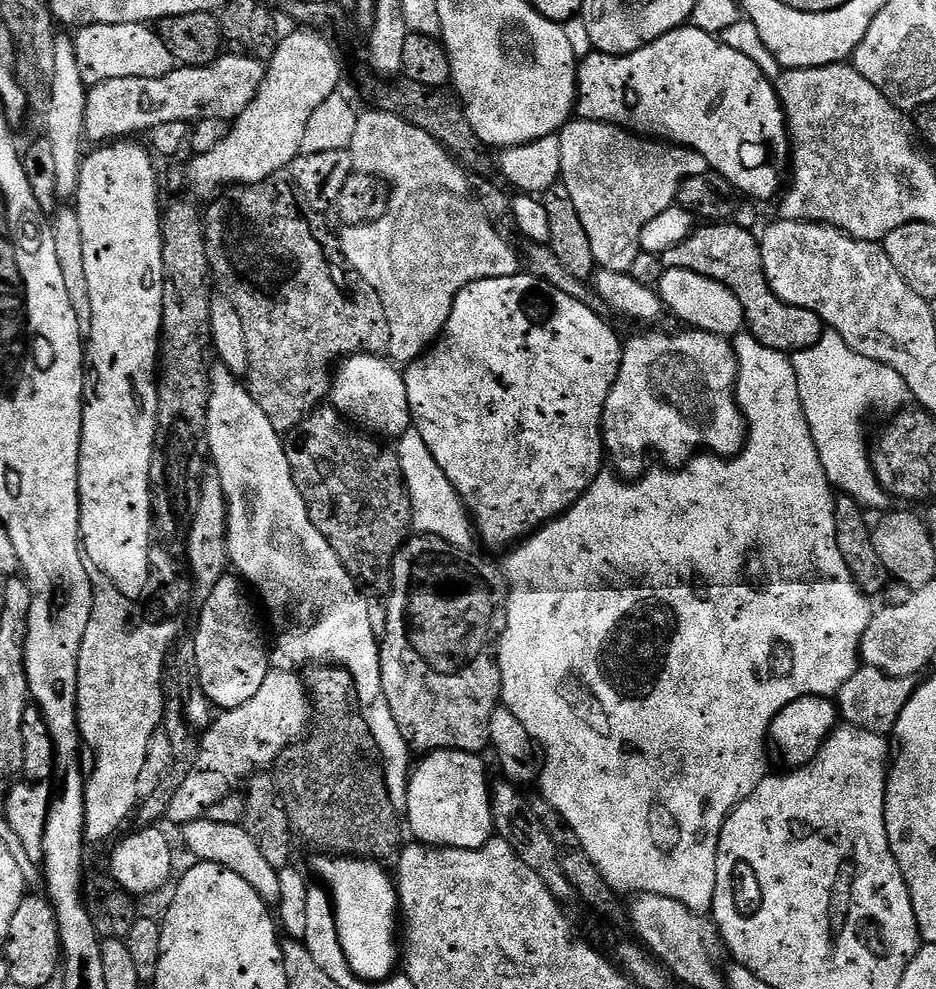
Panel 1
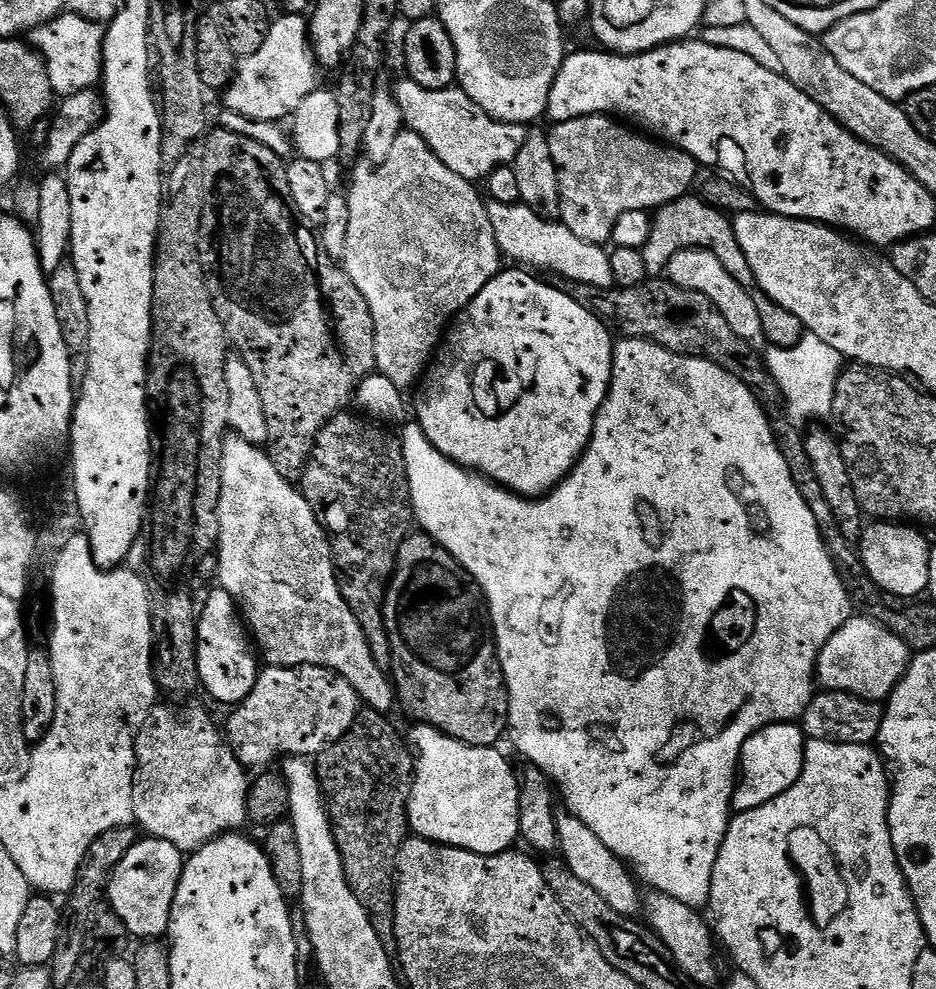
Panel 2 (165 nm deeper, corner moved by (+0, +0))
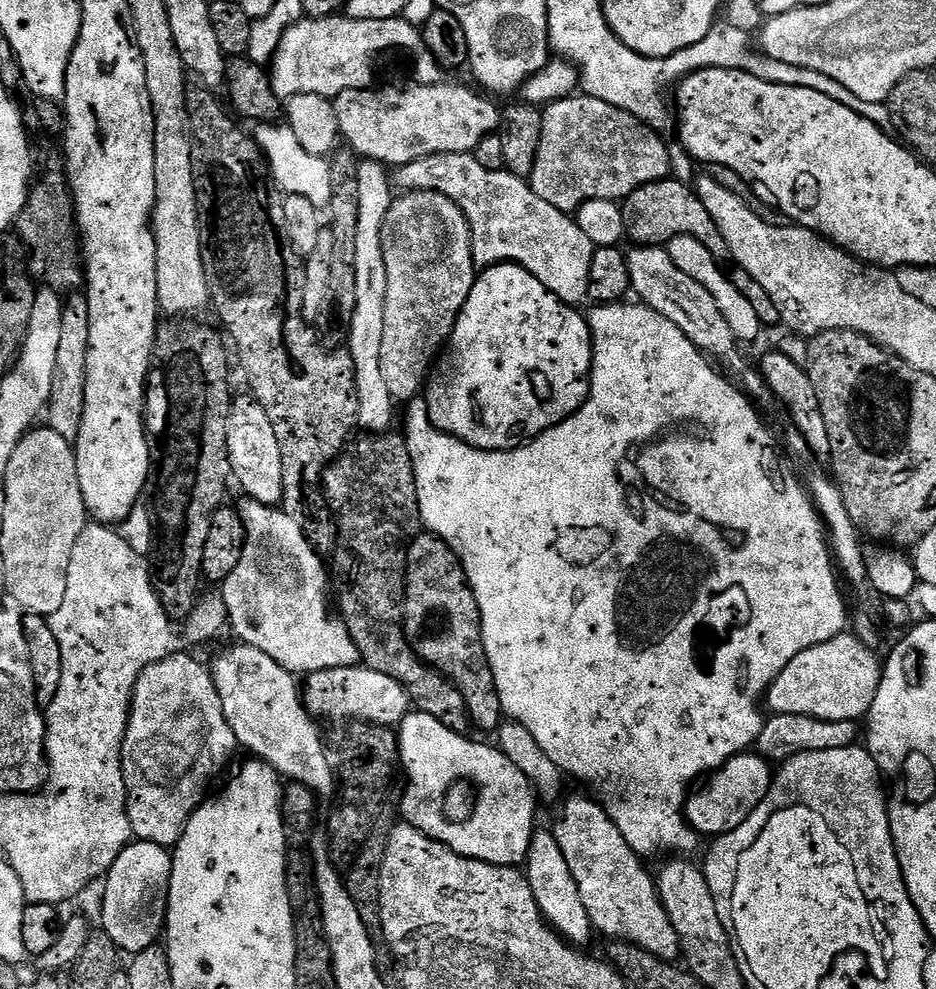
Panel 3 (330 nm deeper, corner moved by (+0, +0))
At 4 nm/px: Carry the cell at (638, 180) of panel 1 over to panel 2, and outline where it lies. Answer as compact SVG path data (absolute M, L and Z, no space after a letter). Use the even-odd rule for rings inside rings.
M583 116L574 118L570 122L552 124L550 128L552 132L547 133L550 154L558 170L559 219L568 227L570 234L578 234L578 238L591 244L607 245L611 241L614 226L618 218L622 218L622 214L630 210L648 212L661 208L664 204L689 195L696 183L698 165L694 157L683 152L681 148L671 147L631 127L628 129L623 126L628 127L611 116Z

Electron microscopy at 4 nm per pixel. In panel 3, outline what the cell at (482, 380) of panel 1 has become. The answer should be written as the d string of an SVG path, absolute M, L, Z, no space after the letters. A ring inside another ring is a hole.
M494 264L485 267L479 273L470 290L470 298L466 298L466 306L456 319L456 325L451 336L448 337L446 350L441 351L434 367L426 381L426 407L428 417L440 432L448 432L462 442L487 452L507 452L509 448L518 448L533 436L541 436L555 424L560 424L568 416L575 414L584 405L588 397L588 386L592 379L592 335L588 330L588 321L583 315L579 316L577 309L570 304L564 304L553 292L548 292L534 274L530 274L517 264Z

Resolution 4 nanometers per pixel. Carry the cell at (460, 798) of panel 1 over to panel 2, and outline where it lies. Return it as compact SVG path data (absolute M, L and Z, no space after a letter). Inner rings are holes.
M417 723L415 727L406 736L406 743L414 757L412 793L408 799L411 831L421 840L447 844L449 848L461 848L483 856L496 856L499 852L509 851L520 834L520 780L511 762L499 752L499 747L470 746L442 734L429 724Z

